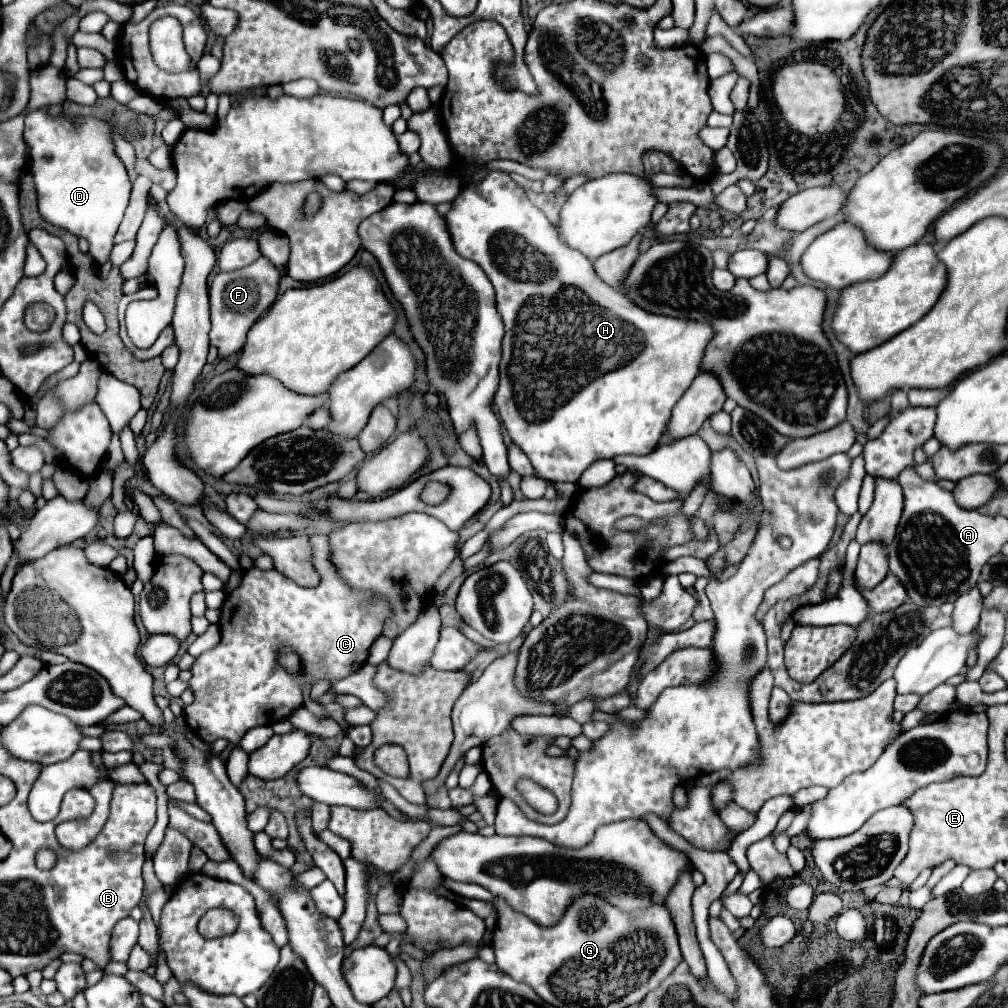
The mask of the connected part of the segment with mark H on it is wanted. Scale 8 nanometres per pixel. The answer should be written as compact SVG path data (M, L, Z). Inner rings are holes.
M489 172L487 178L479 184L469 184L461 190L461 194L453 200L451 212L445 216L449 224L449 232L453 236L453 244L457 252L473 262L477 262L487 278L491 280L495 292L497 292L497 310L503 318L505 324L505 338L503 338L503 358L499 364L499 388L495 392L493 404L501 416L501 422L511 436L513 444L517 444L531 460L535 466L537 474L545 480L551 482L571 482L577 483L581 474L588 466L599 459L612 459L617 454L639 454L645 456L655 450L659 444L661 436L667 430L667 424L671 420L671 410L679 402L679 398L685 394L685 390L691 386L693 378L701 370L701 360L705 356L707 344L713 340L715 330L705 322L697 320L687 320L687 318L671 318L671 316L661 316L661 314L651 314L637 304L633 304L629 298L621 296L621 292L605 286L605 282L593 272L593 266L589 258L585 258L581 252L573 250L567 246L561 238L557 228L547 220L547 216L535 208L525 190L517 186L507 172Z

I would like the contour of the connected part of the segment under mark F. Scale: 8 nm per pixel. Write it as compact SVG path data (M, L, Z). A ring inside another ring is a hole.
M261 256L257 262L243 270L235 272L219 272L209 288L209 308L211 308L211 344L217 348L219 358L229 358L237 354L245 346L245 338L249 328L261 318L263 312L271 308L277 298L279 288L279 272L277 268Z

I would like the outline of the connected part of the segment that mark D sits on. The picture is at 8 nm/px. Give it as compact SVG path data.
M43 106L27 110L25 142L30 147L29 170L37 190L39 214L45 222L85 238L93 260L99 266L105 264L132 191L127 170L111 142L111 124L97 116L51 116Z

